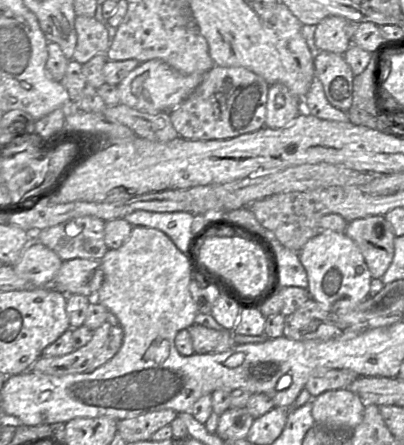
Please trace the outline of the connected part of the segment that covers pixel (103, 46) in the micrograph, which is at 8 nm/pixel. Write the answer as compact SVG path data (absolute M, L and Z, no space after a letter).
M76 16L75 29L77 43L72 59L84 64L98 54L106 54L111 42L106 28L106 22L100 22L95 17Z

